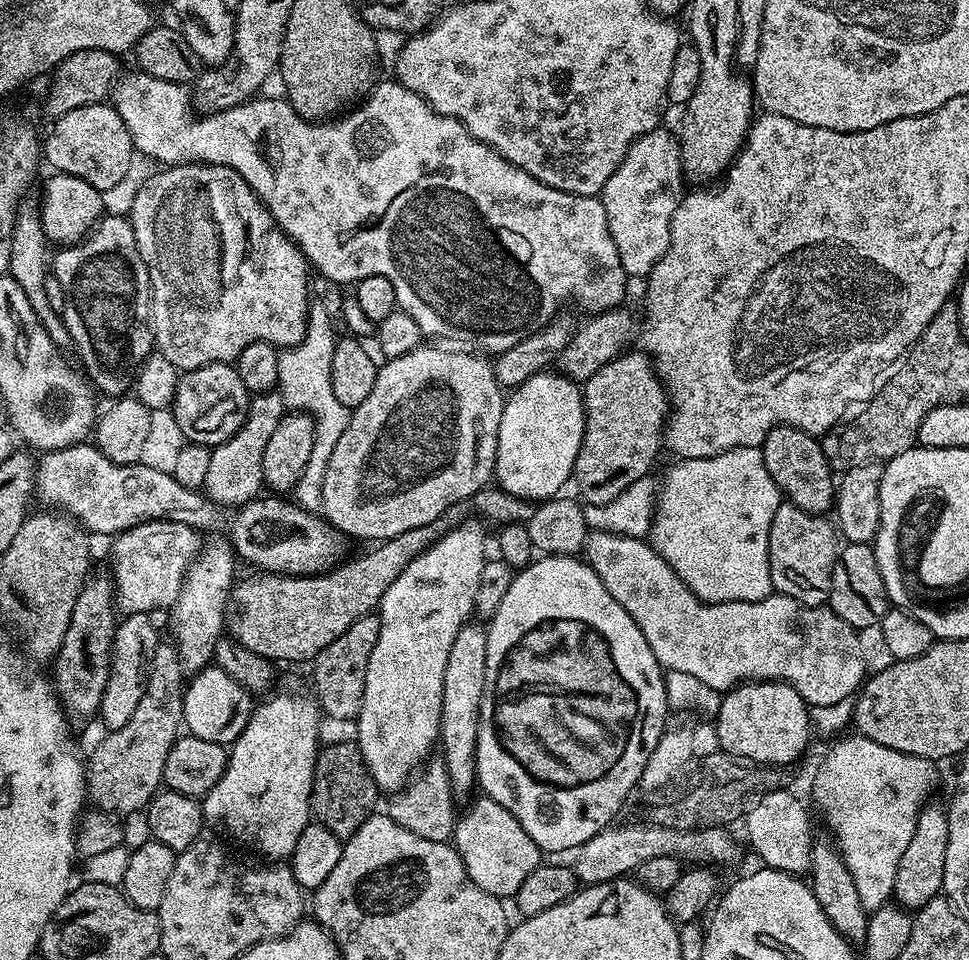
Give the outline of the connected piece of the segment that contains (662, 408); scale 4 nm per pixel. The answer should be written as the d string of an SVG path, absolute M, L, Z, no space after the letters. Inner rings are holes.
M632 351L617 356L582 384L584 433L572 474L585 505L614 502L630 482L653 471L664 448L668 394L651 359L643 351Z

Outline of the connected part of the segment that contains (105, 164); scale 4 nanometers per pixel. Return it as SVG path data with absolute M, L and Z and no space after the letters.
M111 103L91 104L78 110L70 110L70 114L55 117L52 133L42 144L42 156L53 164L56 172L65 172L74 178L82 178L82 182L90 182L101 194L108 194L128 176L128 167L132 164L134 149L132 136L126 130L126 122L122 122Z

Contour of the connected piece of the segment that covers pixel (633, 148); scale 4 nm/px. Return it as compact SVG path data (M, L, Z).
M665 130L647 132L632 143L618 170L606 182L602 199L610 238L618 246L622 266L630 278L647 278L670 246L670 222L678 210L680 197L685 195L686 173L680 162L677 137Z

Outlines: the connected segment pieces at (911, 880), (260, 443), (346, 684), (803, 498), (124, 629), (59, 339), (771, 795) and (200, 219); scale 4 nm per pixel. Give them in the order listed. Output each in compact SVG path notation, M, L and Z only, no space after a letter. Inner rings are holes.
M935 802L925 804L918 814L918 822L914 826L914 838L910 838L910 846L898 861L898 870L894 874L892 894L895 903L901 908L919 910L926 906L934 897L944 890L944 875L946 874L946 842L950 838L948 814L943 807Z
M279 391L261 392L253 395L248 402L248 413L242 426L226 442L215 445L210 454L210 467L206 473L203 493L217 506L235 509L241 504L255 500L265 487L262 470L262 454L266 454L266 446L274 430L278 430L278 422L286 414L284 399Z
M369 614L358 618L346 634L334 638L326 650L322 650L311 661L311 687L316 694L316 701L320 704L321 713L332 720L355 721L360 714L362 694L366 690L366 662L370 662L370 654L374 654L374 646L378 642L380 629L379 615Z
M780 424L766 434L760 453L787 503L817 514L827 513L827 508L829 511L833 507L838 487L834 469L828 464L823 443L813 433Z
M133 612L117 623L116 637L112 639L112 669L98 713L99 719L104 719L105 729L126 726L126 722L130 722L130 714L134 714L138 701L142 699L150 672L150 662L154 658L154 650L158 643L152 619L147 612Z
M24 200L16 212L15 232L11 238L9 276L18 282L22 287L22 292L29 299L30 306L34 309L34 314L38 317L38 322L50 334L50 342L61 350L72 348L70 330L64 325L63 315L58 311L57 305L50 299L48 294L48 253L46 254L48 241L45 232L42 230L40 210L35 201Z
M786 788L765 792L747 809L748 840L763 867L803 877L812 867L814 835L808 808L794 793Z
M177 164L156 170L152 177L141 186L132 200L132 229L134 242L138 242L138 254L142 254L142 262L148 271L150 286L152 287L152 306L150 309L150 323L154 348L159 355L167 358L177 370L201 368L211 364L232 364L250 346L250 342L270 342L277 349L283 350L293 344L302 342L308 325L308 272L310 265L304 259L303 252L277 228L272 215L260 198L252 193L252 188L234 170L224 168L221 164Z

